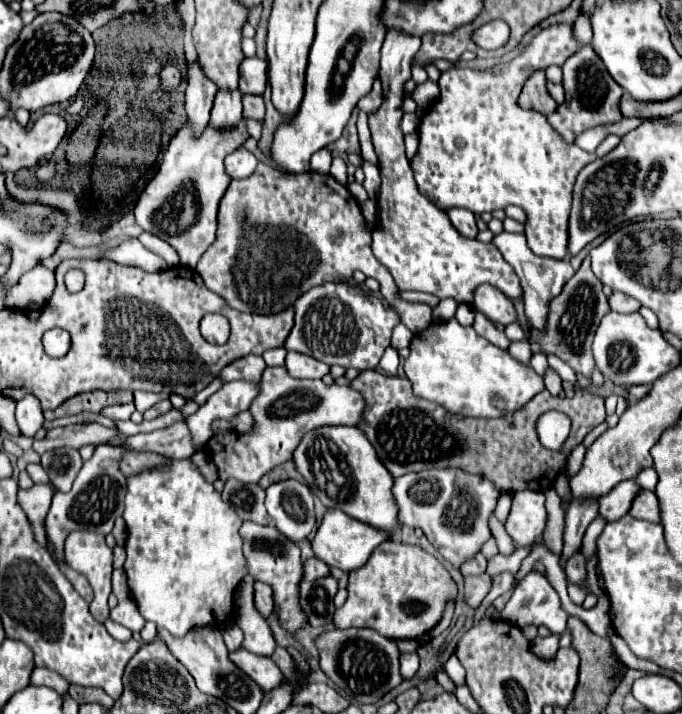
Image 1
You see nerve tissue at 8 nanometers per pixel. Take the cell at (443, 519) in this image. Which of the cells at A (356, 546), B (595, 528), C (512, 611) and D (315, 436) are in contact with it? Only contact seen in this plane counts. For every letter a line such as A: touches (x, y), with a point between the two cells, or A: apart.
A: apart
B: apart
C: apart
D: touches (397, 503)

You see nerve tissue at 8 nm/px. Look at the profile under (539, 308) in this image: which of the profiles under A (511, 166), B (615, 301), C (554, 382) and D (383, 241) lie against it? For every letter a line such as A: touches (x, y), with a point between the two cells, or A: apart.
A: touches (539, 254)
B: apart
C: apart
D: touches (511, 265)

